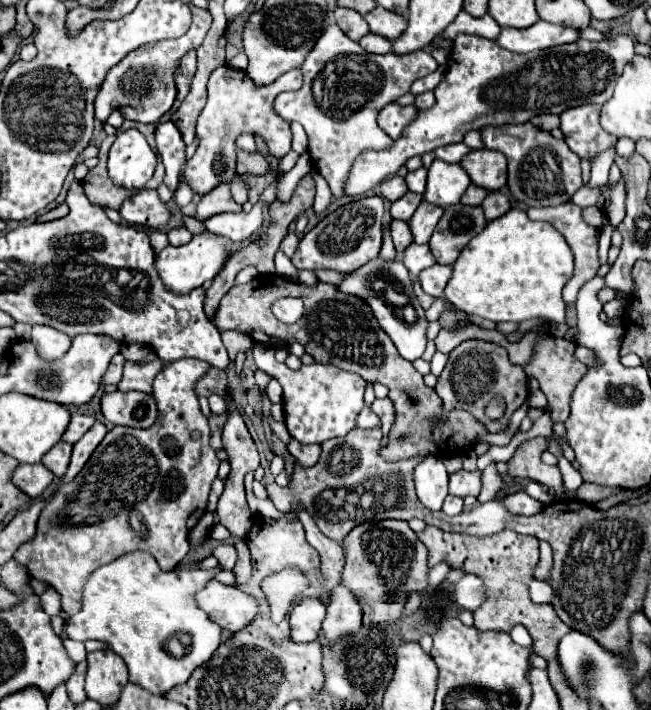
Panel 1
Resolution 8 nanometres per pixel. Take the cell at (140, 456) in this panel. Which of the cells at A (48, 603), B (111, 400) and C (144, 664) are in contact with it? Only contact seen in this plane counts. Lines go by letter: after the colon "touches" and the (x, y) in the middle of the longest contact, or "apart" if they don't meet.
A: touches (54, 589)
B: touches (141, 427)
C: touches (125, 553)

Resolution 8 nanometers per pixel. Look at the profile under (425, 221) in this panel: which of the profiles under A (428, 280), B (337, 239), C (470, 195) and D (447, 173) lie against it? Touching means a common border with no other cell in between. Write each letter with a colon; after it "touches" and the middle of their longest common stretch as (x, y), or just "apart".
A: apart
B: apart
C: apart
D: touches (433, 203)

